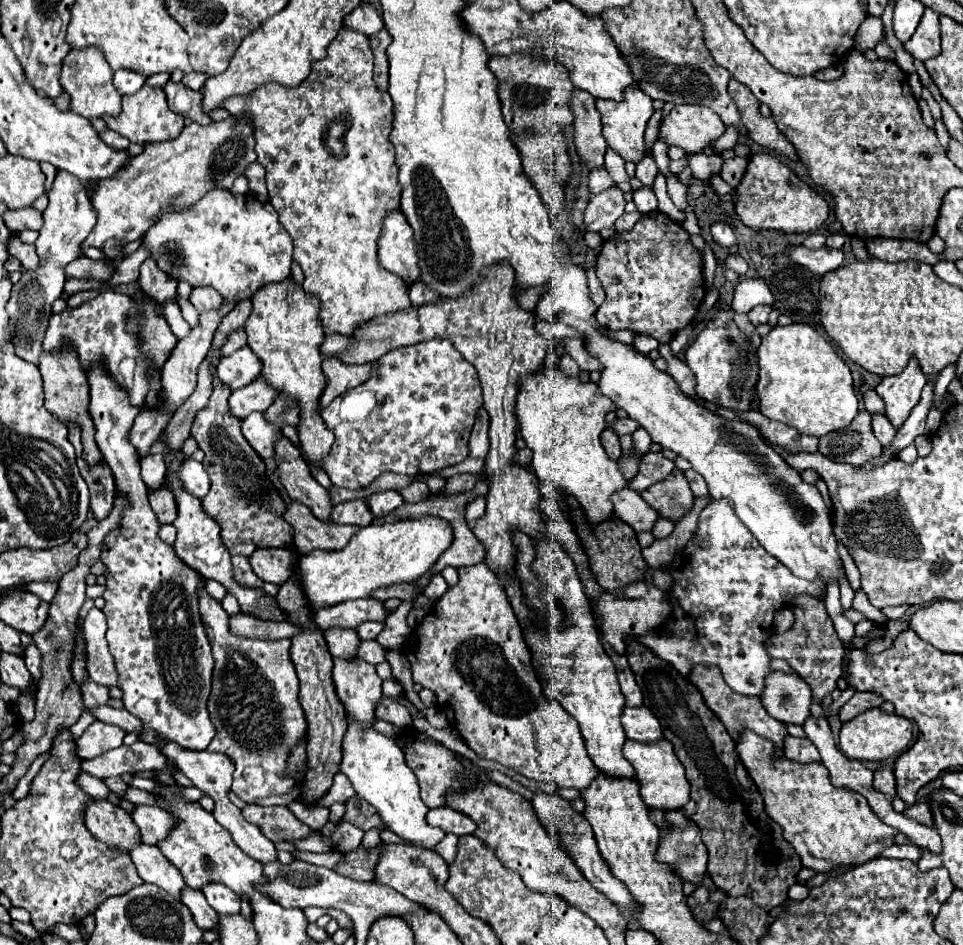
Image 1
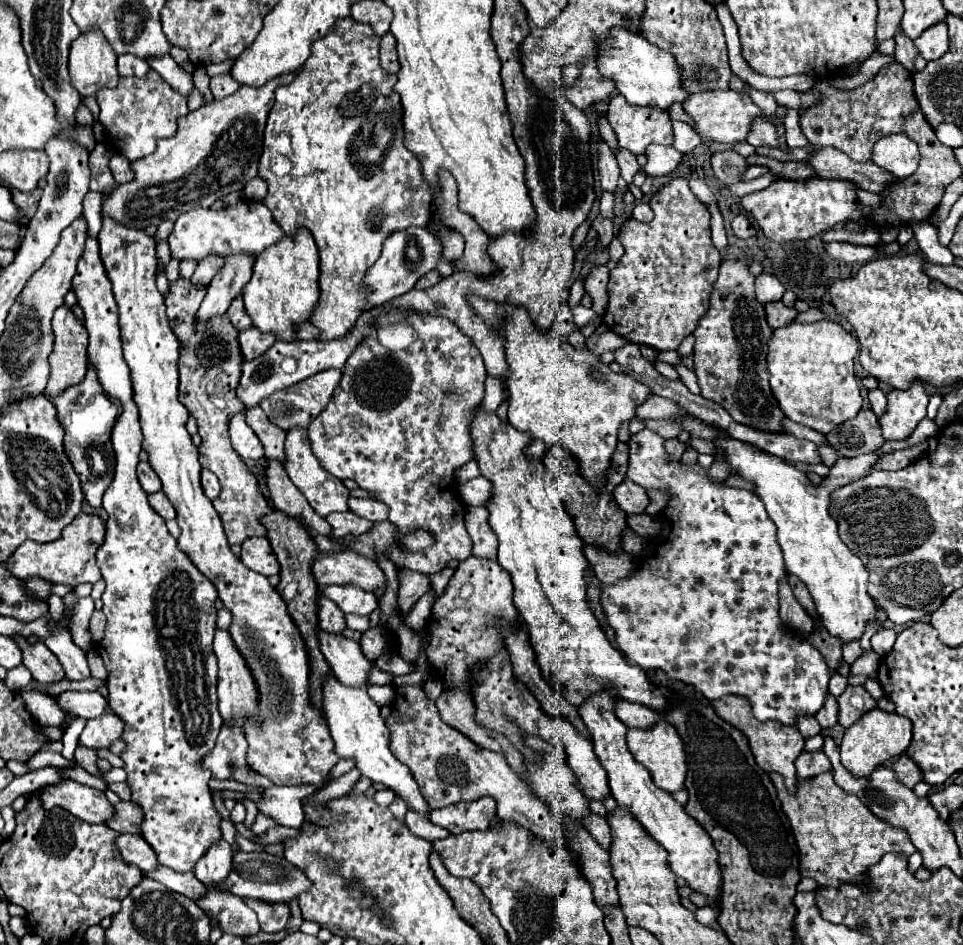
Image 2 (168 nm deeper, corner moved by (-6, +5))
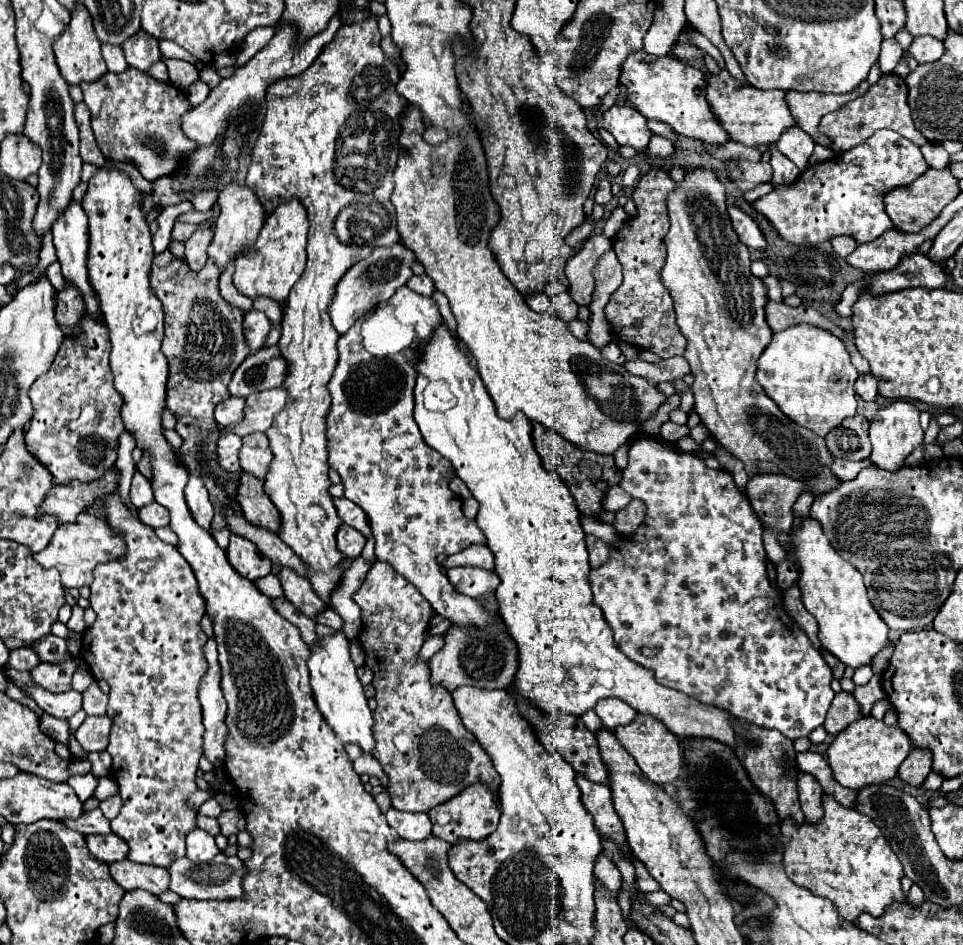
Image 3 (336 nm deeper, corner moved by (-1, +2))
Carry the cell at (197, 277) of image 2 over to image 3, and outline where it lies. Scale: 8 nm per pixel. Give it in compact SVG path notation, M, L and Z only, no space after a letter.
M197 229L185 243L185 263L191 271L199 271L207 261L207 247L213 239L211 229Z

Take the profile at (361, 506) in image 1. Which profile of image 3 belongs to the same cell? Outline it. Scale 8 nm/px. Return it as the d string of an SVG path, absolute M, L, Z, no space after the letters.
M343 523L337 531L337 549L345 557L359 557L363 547L365 547L365 537L357 529Z

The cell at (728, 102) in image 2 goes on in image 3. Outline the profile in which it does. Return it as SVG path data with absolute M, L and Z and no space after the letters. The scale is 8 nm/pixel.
M721 71L717 77L711 77L707 101L719 125L729 133L729 139L743 145L761 147L775 143L787 127L795 125L795 119L791 117L789 107L785 103L783 91L761 91L751 85L741 85L737 79L729 75L729 71Z

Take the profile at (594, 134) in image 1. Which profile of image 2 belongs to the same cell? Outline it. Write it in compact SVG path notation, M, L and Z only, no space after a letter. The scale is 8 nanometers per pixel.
M600 142L598 148L600 160L598 160L598 168L600 168L600 182L602 182L602 190L604 192L614 192L616 190L616 182L620 178L620 168L618 162L612 154L612 150L608 148L606 142Z

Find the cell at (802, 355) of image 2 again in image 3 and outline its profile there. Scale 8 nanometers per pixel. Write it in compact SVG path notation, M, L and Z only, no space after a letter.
M801 323L773 333L771 343L759 357L755 377L791 421L811 429L819 437L825 437L845 417L855 415L857 399L853 385L857 369L851 365L845 343L821 327Z

